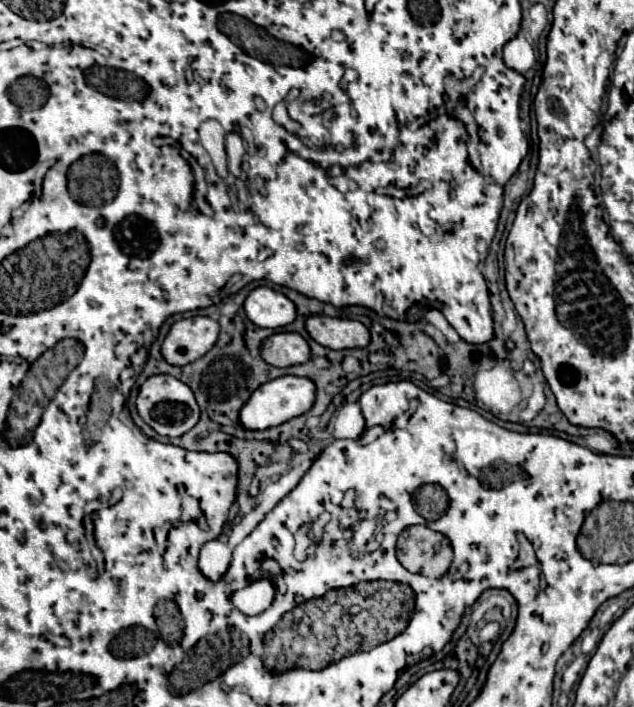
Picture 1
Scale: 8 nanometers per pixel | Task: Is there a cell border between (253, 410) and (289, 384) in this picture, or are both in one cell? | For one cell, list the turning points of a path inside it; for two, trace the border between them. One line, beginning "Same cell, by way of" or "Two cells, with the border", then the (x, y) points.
Same cell, by way of (271, 391)

